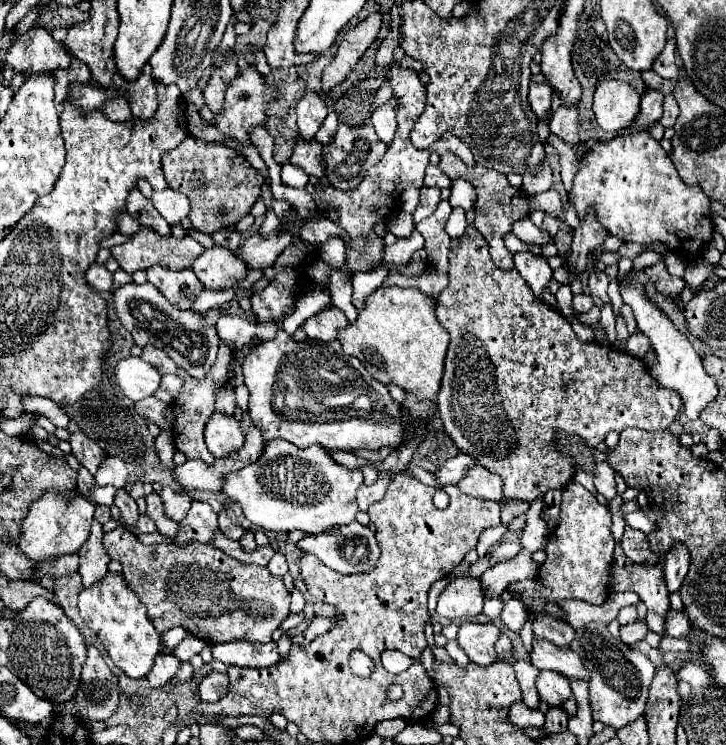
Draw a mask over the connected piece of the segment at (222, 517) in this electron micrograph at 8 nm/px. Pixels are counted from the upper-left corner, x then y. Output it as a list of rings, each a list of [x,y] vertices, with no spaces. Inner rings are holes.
[[[225,511],[219,513],[219,529],[225,533],[225,537],[229,537],[229,539],[233,539],[233,541],[239,541],[239,539],[243,537],[243,533],[245,533],[243,527],[231,523],[231,519],[225,515]]]

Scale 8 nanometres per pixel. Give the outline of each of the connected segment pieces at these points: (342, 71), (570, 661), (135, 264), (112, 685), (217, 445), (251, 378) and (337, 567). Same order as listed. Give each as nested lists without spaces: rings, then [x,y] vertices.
[[[371,13],[369,17],[359,21],[353,29],[349,29],[343,35],[343,39],[339,41],[337,55],[323,71],[323,89],[325,91],[339,85],[347,77],[347,73],[357,65],[361,55],[377,39],[379,27],[381,27],[381,13]]]
[[[533,639],[529,659],[537,669],[551,669],[565,675],[567,679],[589,679],[579,655],[575,655],[569,647],[557,647],[549,641]]]
[[[139,227],[137,233],[129,235],[127,243],[119,245],[119,247],[111,247],[111,257],[117,259],[117,263],[121,265],[123,271],[127,271],[129,275],[135,271],[145,271],[153,265],[163,265],[163,267],[171,267],[171,269],[183,269],[183,267],[191,267],[193,261],[205,251],[205,247],[201,243],[197,243],[195,239],[191,239],[189,235],[185,235],[183,239],[177,239],[173,235],[163,237],[159,233],[155,233],[151,227]]]
[[[89,647],[81,683],[71,699],[83,721],[107,721],[119,707],[119,685],[97,647]]]
[[[215,411],[209,417],[205,425],[205,443],[217,459],[229,455],[231,451],[237,451],[243,445],[243,441],[245,435],[241,431],[241,421],[237,421],[235,415]]]
[[[283,329],[271,341],[261,341],[243,361],[243,377],[249,387],[249,415],[263,439],[285,439],[297,447],[323,445],[327,449],[381,449],[397,447],[405,441],[407,415],[391,399],[387,387],[373,379],[363,363],[345,355],[337,341],[293,341]]]
[[[353,521],[349,525],[333,527],[333,529],[329,529],[329,533],[323,531],[319,535],[305,535],[301,541],[297,541],[297,547],[305,553],[315,555],[323,565],[327,565],[329,569],[343,573],[343,575],[367,573],[375,567],[375,563],[379,559],[379,547],[375,541],[375,533],[357,521]]]

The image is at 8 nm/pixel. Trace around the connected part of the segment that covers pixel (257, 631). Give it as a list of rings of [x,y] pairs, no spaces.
[[[117,527],[105,533],[103,543],[107,543],[107,551],[111,551],[113,559],[119,559],[123,565],[123,577],[129,587],[139,595],[139,599],[147,605],[147,615],[159,633],[169,631],[175,625],[185,627],[191,635],[203,639],[207,645],[229,643],[237,639],[247,639],[251,643],[271,641],[271,633],[281,625],[281,621],[289,615],[291,593],[285,589],[283,579],[275,577],[267,571],[267,567],[245,565],[237,559],[231,559],[223,551],[207,545],[207,543],[191,543],[187,547],[177,545],[143,545],[137,537]]]

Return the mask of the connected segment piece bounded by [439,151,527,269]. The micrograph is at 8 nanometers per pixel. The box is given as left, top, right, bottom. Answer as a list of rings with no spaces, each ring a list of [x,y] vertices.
[[[445,153],[441,157],[439,169],[445,171],[449,179],[467,179],[475,191],[477,191],[477,201],[475,201],[475,227],[481,231],[485,241],[489,243],[491,259],[499,269],[513,269],[513,255],[507,251],[503,243],[503,235],[511,231],[511,223],[527,217],[527,195],[521,189],[515,189],[507,183],[503,173],[485,169],[485,167],[467,167],[455,153]]]

